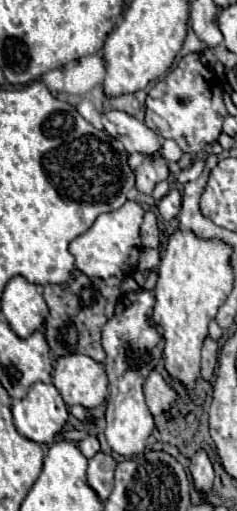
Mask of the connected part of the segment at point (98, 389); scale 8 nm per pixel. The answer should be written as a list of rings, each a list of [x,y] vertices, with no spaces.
[[[68,354],[58,358],[52,372],[52,384],[62,394],[66,406],[78,404],[82,408],[98,408],[108,396],[108,380],[104,374],[104,366],[86,354]]]

